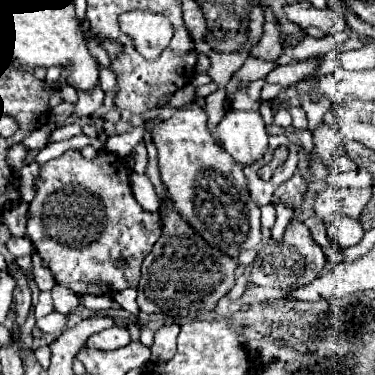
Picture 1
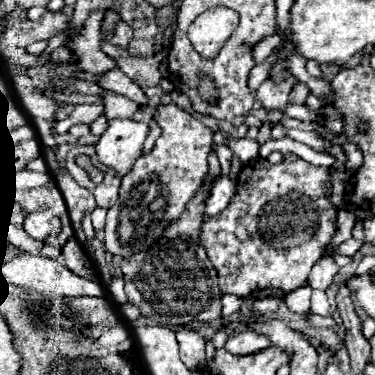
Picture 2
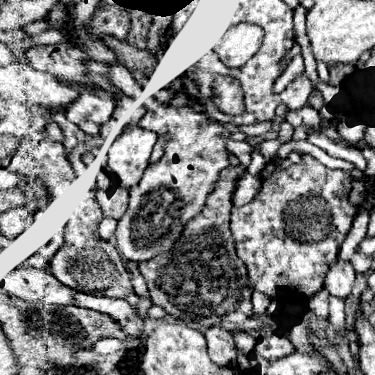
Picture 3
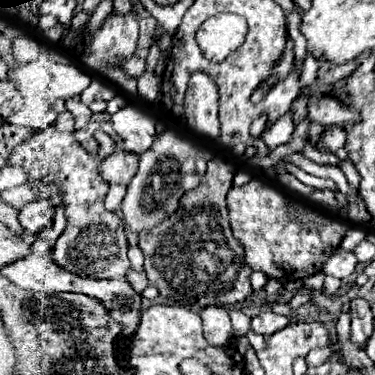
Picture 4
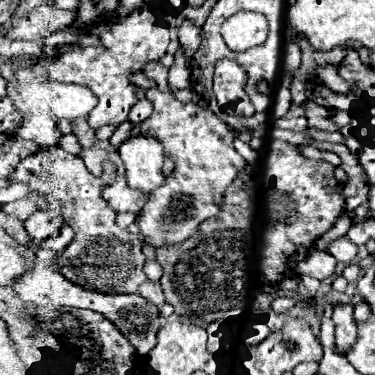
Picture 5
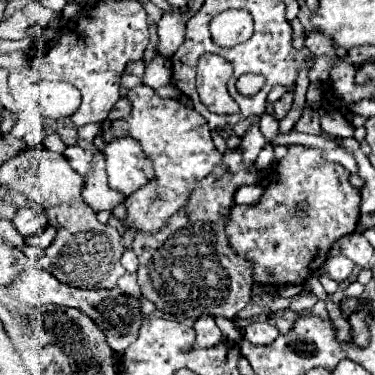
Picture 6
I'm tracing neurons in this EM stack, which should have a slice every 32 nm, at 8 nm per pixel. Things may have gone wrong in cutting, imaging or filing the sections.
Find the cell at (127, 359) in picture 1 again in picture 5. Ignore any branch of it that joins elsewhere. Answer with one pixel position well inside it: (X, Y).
(265, 363)

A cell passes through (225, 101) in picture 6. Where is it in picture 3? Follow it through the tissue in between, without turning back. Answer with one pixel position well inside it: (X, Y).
(228, 96)

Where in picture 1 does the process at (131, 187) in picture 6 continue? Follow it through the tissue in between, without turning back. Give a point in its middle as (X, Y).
(243, 133)

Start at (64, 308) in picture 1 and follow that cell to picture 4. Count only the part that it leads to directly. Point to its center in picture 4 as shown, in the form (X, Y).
(315, 283)

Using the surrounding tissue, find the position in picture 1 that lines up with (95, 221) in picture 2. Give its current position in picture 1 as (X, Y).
(271, 218)

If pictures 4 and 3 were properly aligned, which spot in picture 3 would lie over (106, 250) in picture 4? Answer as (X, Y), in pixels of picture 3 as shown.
(104, 270)

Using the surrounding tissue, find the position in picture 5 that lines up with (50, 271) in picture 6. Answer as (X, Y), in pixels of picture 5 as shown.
(62, 273)

